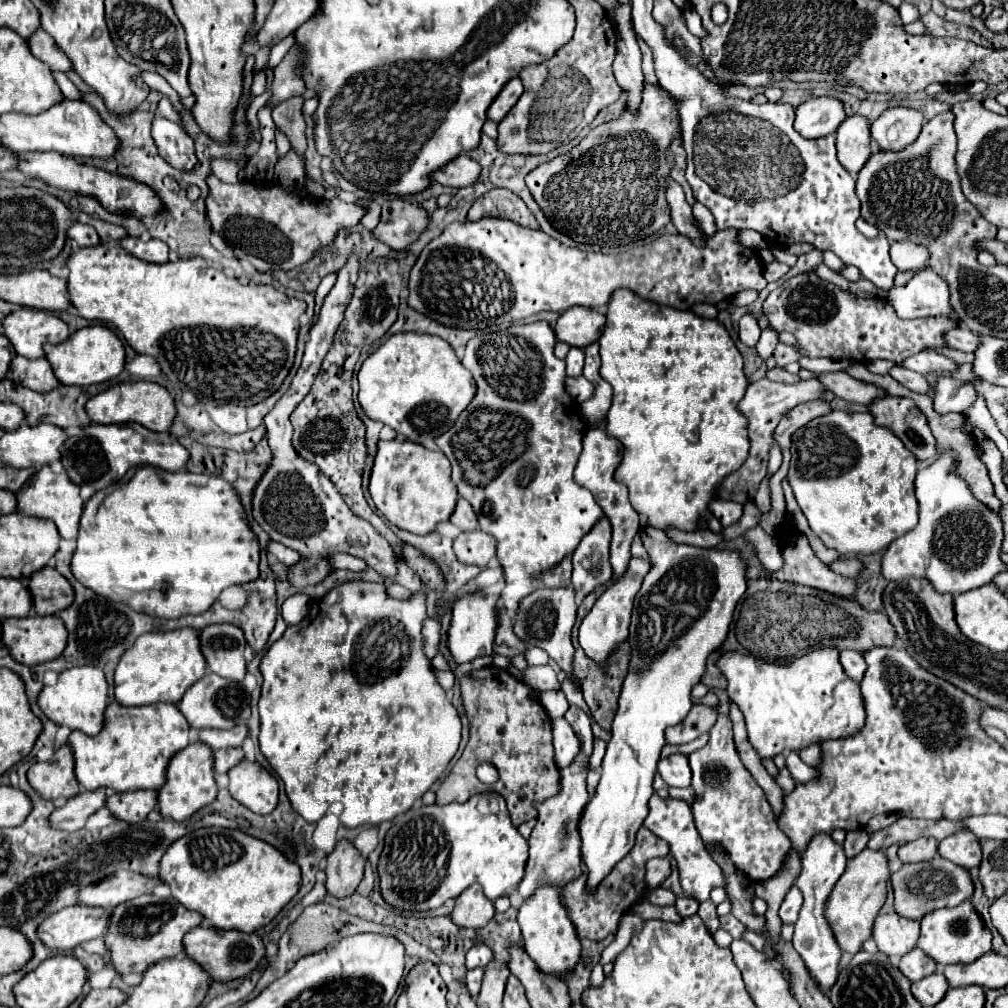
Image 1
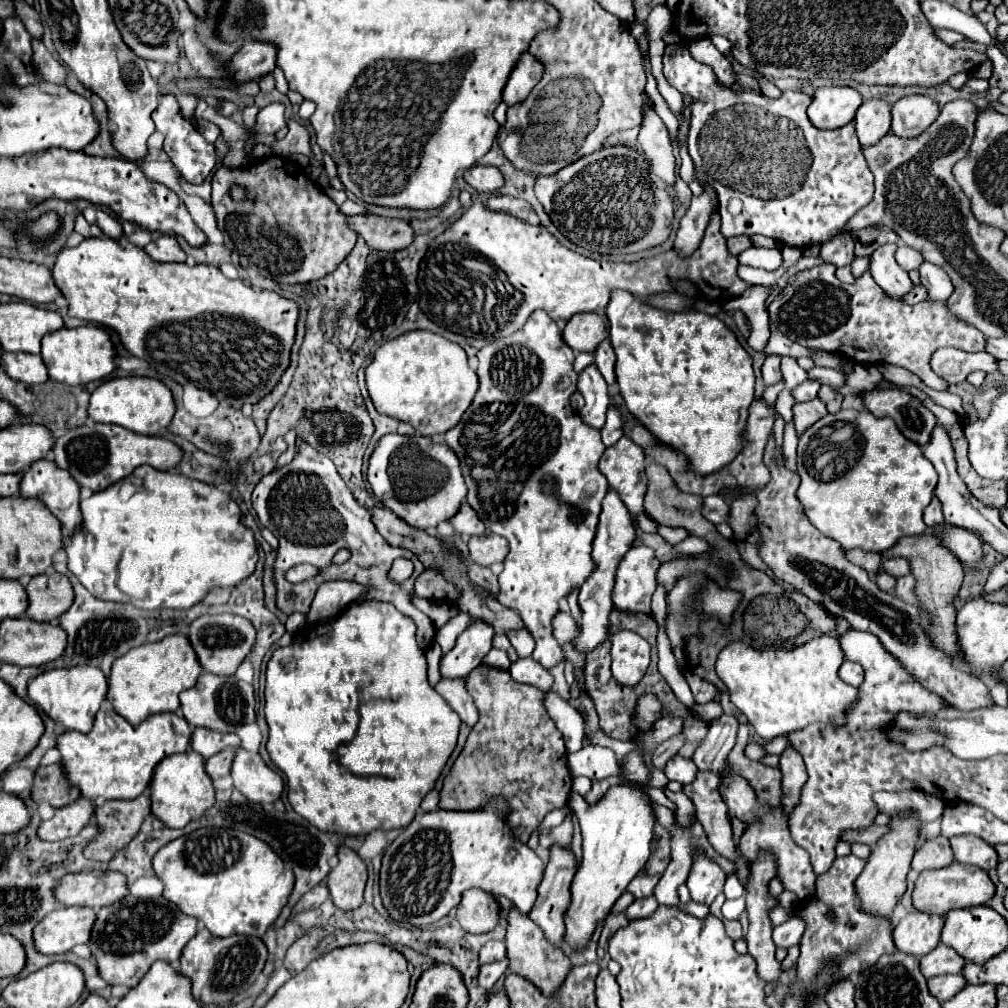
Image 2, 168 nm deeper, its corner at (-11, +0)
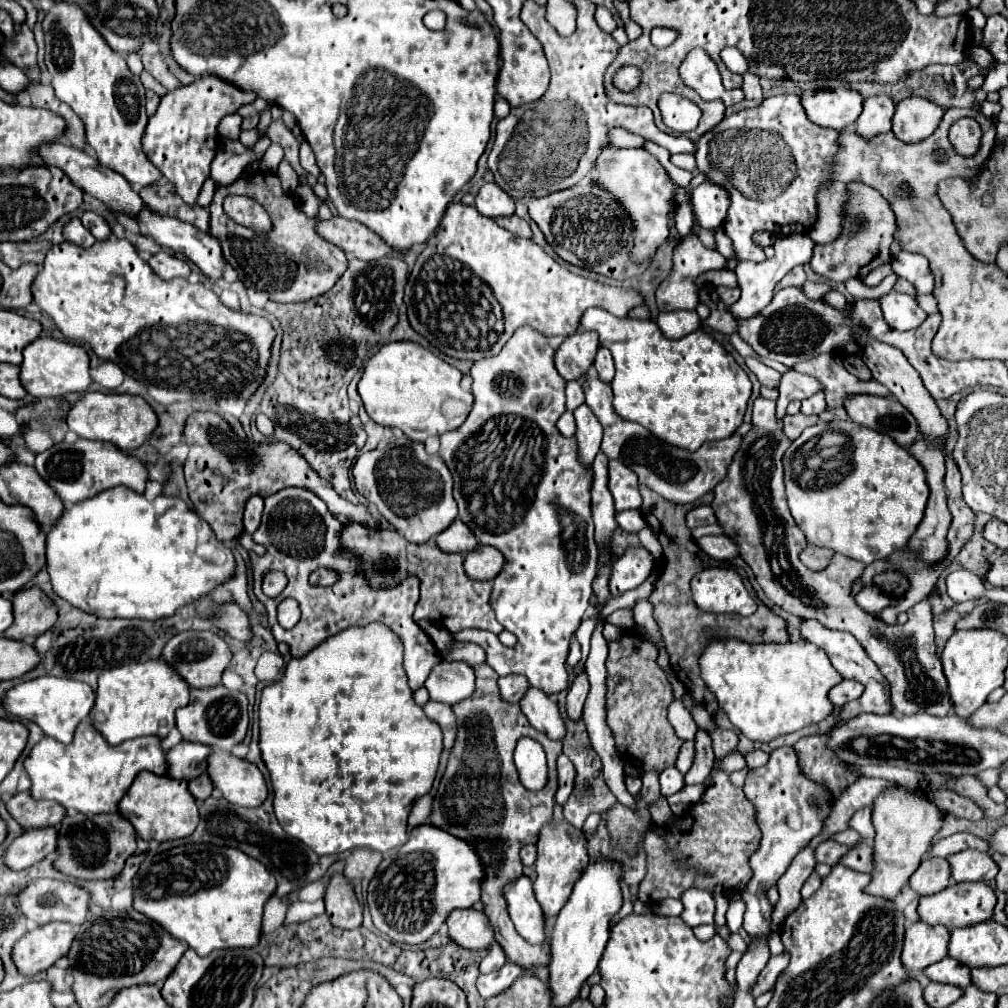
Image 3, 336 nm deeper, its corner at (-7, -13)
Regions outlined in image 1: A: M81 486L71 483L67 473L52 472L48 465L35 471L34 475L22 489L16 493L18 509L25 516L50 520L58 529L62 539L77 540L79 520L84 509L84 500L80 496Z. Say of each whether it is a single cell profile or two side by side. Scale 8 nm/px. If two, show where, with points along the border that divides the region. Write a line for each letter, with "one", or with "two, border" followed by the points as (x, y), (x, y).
A: one

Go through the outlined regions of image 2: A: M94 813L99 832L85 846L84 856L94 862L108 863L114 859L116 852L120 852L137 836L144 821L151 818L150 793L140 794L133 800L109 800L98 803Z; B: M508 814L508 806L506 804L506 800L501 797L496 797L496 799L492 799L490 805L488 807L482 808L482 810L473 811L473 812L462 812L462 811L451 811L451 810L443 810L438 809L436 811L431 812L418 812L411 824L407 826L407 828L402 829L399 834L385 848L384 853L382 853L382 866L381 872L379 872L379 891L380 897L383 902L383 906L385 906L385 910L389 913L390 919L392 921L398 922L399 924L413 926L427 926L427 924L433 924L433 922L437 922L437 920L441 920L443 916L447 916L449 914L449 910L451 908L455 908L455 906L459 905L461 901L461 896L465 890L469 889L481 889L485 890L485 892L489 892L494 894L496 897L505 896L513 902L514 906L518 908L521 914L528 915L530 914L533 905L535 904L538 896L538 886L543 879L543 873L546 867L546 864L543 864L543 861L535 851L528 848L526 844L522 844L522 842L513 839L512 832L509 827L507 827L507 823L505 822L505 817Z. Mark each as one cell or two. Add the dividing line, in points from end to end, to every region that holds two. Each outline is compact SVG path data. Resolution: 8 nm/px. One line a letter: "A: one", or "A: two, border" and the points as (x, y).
A: one
B: one

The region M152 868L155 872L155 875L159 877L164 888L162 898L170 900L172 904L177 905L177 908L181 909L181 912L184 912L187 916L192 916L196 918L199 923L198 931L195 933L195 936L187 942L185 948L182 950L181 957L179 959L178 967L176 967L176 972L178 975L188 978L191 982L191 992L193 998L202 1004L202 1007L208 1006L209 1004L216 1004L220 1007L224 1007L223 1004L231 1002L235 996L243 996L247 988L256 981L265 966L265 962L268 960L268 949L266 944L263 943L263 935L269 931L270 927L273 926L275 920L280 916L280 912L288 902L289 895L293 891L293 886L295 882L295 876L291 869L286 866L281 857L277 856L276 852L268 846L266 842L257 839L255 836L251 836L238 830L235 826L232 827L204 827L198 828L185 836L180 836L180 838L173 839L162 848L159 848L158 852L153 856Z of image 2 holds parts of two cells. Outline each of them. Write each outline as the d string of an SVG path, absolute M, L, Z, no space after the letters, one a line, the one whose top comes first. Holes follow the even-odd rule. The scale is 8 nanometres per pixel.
M232 827L198 828L173 839L153 856L152 868L164 888L162 898L177 905L187 916L196 918L216 938L233 934L262 938L273 926L293 891L295 876L266 842Z
M199 925L195 936L182 950L176 972L191 982L193 998L202 1004L223 1004L231 1002L235 996L243 996L247 988L256 981L268 960L268 949L262 938L233 934L226 938L216 938L205 927Z

